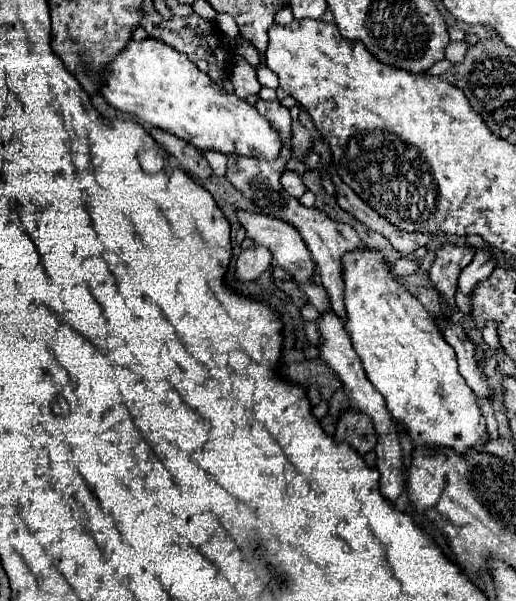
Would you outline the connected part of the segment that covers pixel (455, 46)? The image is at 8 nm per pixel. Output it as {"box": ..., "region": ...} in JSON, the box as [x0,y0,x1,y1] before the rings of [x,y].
{"box":[445,40,467,64],"region":[[[463,40],[463,42],[451,42],[449,46],[447,46],[447,52],[445,52],[445,60],[449,60],[451,64],[457,64],[457,62],[461,62],[461,58],[465,56],[465,50],[467,50],[467,42]]]}

